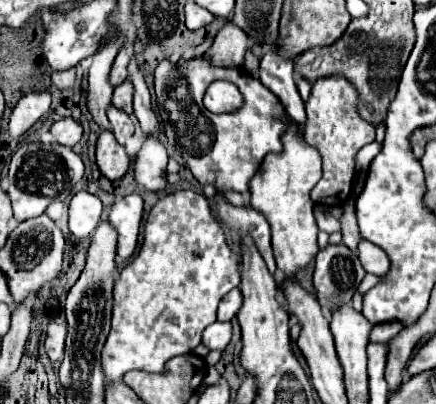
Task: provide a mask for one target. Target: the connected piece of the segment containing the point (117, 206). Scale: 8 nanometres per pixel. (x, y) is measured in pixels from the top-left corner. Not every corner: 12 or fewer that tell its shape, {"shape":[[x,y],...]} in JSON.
{"shape":[[138,193],[112,205],[118,255],[136,251],[144,199]]}

